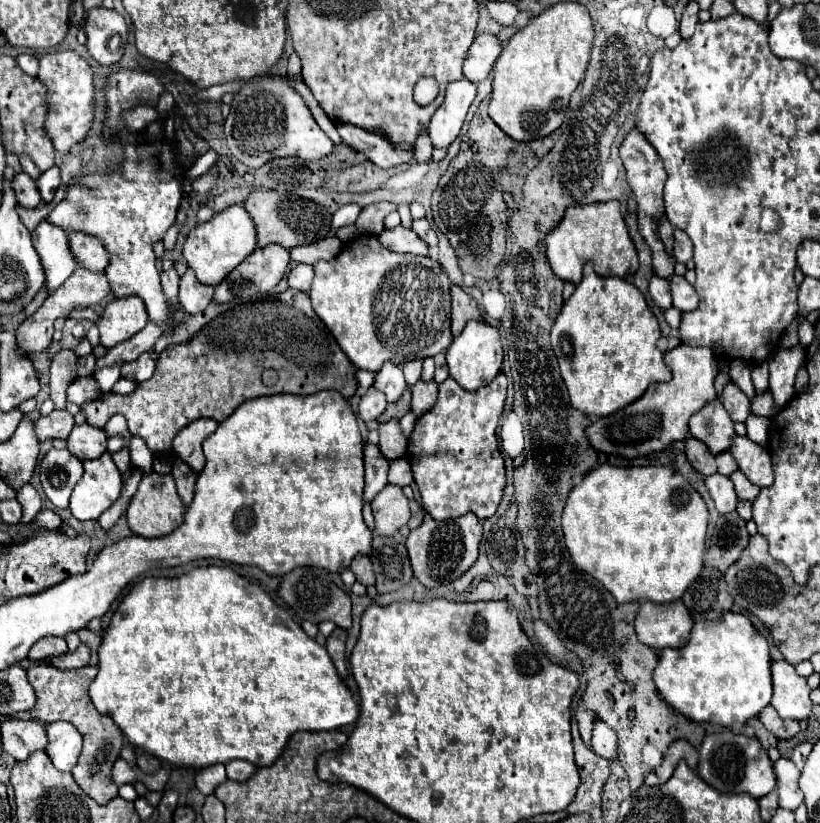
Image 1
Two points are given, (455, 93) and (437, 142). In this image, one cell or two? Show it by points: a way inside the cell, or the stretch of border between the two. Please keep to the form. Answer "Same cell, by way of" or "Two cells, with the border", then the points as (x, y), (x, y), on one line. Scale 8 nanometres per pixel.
Same cell, by way of (441, 138)

